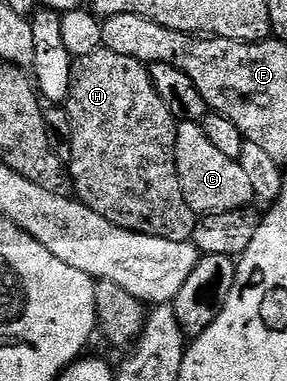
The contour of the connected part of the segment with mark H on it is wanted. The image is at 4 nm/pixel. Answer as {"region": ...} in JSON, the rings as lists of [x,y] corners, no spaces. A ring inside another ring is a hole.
{"region":[[[104,48],[78,57],[70,72],[67,109],[71,116],[71,156],[67,160],[67,169],[72,189],[81,203],[119,228],[159,236],[163,240],[190,241],[198,215],[187,204],[179,184],[175,152],[179,122],[167,104],[163,104],[159,92],[155,92],[149,66]]]}

